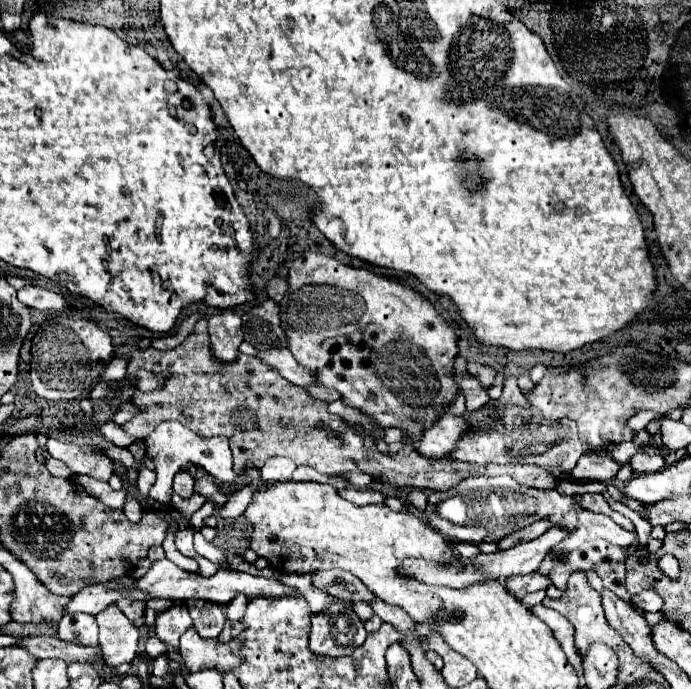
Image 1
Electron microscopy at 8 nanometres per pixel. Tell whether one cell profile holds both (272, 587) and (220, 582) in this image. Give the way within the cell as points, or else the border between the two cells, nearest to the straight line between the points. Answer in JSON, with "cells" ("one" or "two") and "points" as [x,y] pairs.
{"cells":"one","points":[[246,583]]}

